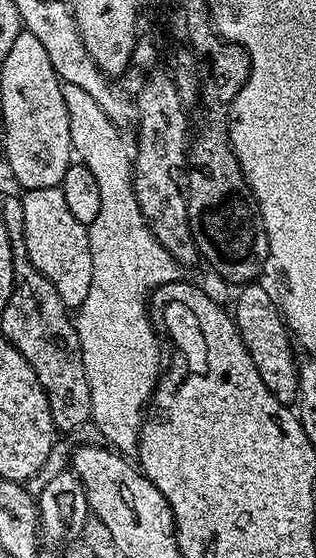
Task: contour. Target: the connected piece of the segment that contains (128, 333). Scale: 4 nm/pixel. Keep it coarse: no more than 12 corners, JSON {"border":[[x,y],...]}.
{"border":[[68,86],[98,180],[93,280],[75,315],[91,425],[140,445],[162,373],[153,290],[181,281],[134,194],[130,146]]}

